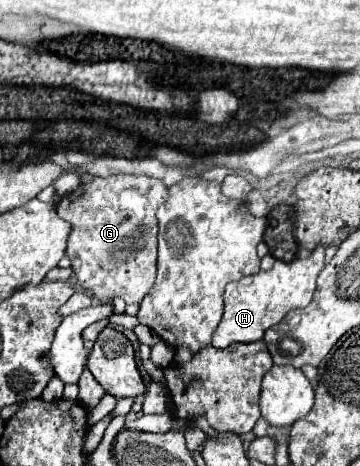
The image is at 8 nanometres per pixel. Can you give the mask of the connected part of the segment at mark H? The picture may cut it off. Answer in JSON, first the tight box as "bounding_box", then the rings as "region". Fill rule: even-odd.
{"bounding_box":[212,247,324,347],"region":[[[316,247],[306,259],[294,259],[290,263],[276,261],[268,271],[260,271],[256,275],[242,277],[238,283],[230,283],[224,291],[224,317],[212,337],[212,345],[228,347],[236,341],[252,343],[262,339],[264,331],[278,325],[288,311],[304,307],[312,301],[316,277],[324,269],[324,265],[324,247]]]}

